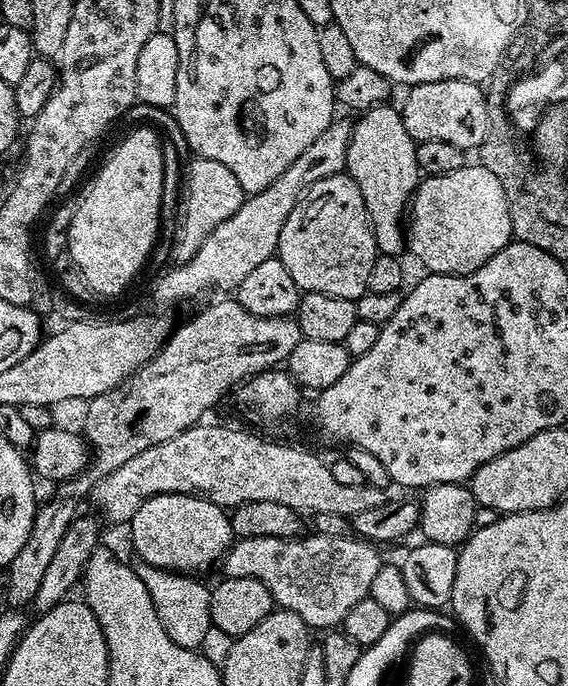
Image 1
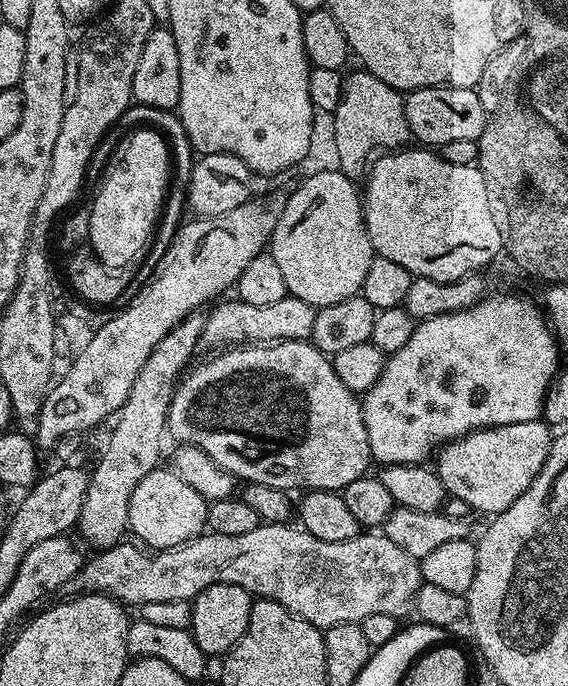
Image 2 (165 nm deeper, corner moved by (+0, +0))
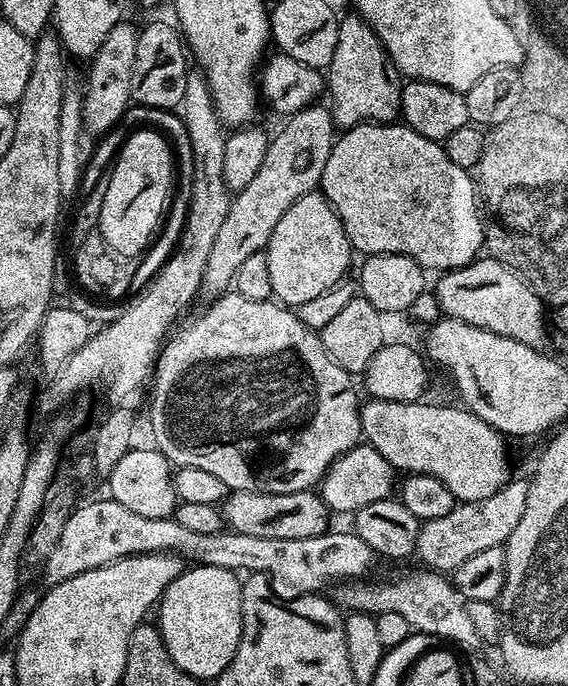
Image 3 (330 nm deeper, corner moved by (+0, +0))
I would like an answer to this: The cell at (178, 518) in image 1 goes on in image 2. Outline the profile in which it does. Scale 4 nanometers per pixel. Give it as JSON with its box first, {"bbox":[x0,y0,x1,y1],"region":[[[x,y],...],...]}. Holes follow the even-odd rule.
{"bbox":[128,466,209,549],"region":[[[161,466],[146,474],[146,478],[142,478],[138,486],[134,486],[134,494],[130,494],[128,526],[131,535],[136,535],[135,539],[149,549],[176,548],[205,531],[208,505],[209,501],[198,494],[194,486],[182,482],[177,472]]]}

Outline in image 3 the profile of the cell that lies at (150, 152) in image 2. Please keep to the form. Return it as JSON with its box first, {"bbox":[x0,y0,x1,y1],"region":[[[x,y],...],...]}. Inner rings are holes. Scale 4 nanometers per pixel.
{"bbox":[98,132,174,258],"region":[[[136,132],[129,135],[116,154],[111,165],[110,186],[106,189],[106,198],[102,202],[102,214],[98,231],[122,258],[139,257],[148,251],[162,221],[166,216],[166,209],[170,204],[170,197],[174,192],[174,152],[169,141],[164,140],[156,132]]]}

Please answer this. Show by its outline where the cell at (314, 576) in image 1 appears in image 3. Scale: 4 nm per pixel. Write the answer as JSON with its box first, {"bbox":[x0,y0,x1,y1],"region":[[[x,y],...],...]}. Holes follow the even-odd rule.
{"bbox":[339,570,482,649],"region":[[[431,570],[419,571],[412,572],[409,576],[400,576],[389,584],[341,583],[339,603],[354,612],[402,614],[402,618],[406,618],[406,622],[410,622],[417,633],[453,640],[457,649],[481,647],[482,641],[474,630],[474,622],[470,622],[470,614],[466,614],[466,601],[456,591],[453,581]]]}

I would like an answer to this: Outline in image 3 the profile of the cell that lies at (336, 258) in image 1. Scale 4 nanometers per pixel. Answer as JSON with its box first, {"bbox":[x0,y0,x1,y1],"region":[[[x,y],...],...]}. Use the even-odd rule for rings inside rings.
{"bbox":[266,190,354,306],"region":[[[319,190],[298,198],[298,202],[282,214],[278,226],[274,226],[274,234],[270,234],[266,251],[272,295],[285,306],[298,306],[310,302],[310,298],[318,298],[318,294],[326,294],[326,290],[349,275],[348,263],[354,257],[353,246],[338,214]]]}

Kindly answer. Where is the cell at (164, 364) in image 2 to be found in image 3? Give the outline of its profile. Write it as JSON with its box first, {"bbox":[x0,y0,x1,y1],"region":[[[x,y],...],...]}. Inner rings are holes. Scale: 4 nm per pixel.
{"bbox":[199,102,338,298],"region":[[[317,102],[308,108],[298,110],[281,123],[284,125],[281,126],[280,133],[277,136],[273,135],[268,141],[266,158],[262,158],[258,174],[254,174],[254,179],[241,192],[232,196],[232,205],[222,222],[222,227],[218,230],[218,235],[214,238],[214,247],[210,250],[210,258],[206,258],[206,270],[200,282],[199,291],[208,295],[208,298],[225,295],[233,287],[238,266],[242,266],[242,262],[246,262],[250,254],[258,254],[267,249],[270,234],[274,234],[274,226],[278,226],[282,214],[286,214],[286,210],[290,210],[290,206],[294,206],[298,198],[319,189],[322,170],[326,170],[326,158],[330,158],[330,150],[336,143],[338,135],[331,111],[322,105],[323,103]]]}

